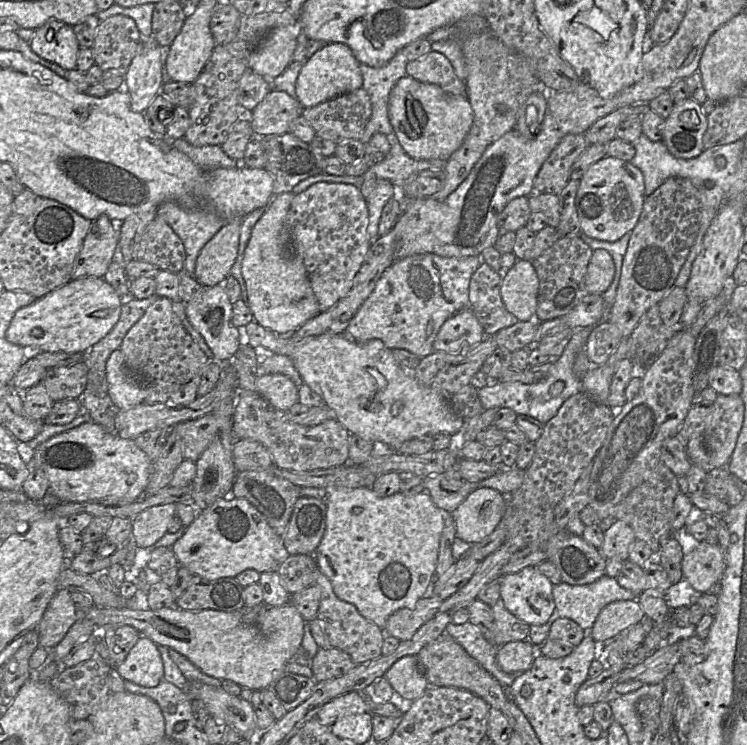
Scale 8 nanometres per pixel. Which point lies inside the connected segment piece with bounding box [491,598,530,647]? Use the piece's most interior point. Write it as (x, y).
(507, 628)

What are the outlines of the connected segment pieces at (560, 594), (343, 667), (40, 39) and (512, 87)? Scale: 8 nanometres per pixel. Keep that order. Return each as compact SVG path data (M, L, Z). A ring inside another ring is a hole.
M607 575L585 585L562 582L553 585L552 592L559 618L569 618L582 629L592 629L600 611L607 604L638 598L632 591L621 587L615 578Z
M320 648L310 661L312 678L316 682L342 676L356 666L349 654L337 648Z
M50 19L35 30L29 44L41 58L56 63L65 70L76 68L80 45L73 26Z
M490 30L467 38L462 49L467 70L466 97L472 106L474 120L460 148L445 163L444 187L432 196L439 201L446 199L458 188L493 142L514 129L518 111L527 98L536 91L546 90L532 71L530 61L508 48ZM498 104L506 106L504 112L496 110Z

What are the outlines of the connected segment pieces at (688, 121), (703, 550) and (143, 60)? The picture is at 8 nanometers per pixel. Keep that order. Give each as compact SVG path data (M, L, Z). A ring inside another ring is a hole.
M691 98L675 103L665 119L663 143L676 158L692 159L704 151L703 137L708 127L701 104Z
M701 541L691 552L684 554L682 579L685 579L697 593L704 594L720 584L725 569L725 554L719 545Z
M144 40L142 50L134 57L124 75L125 89L131 98L131 109L145 113L167 80L161 61L161 46Z

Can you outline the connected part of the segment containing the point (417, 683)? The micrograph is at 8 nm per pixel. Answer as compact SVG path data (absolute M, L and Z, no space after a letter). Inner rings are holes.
M404 656L396 661L385 673L398 697L404 703L421 697L429 687L429 682L419 667L417 656Z

